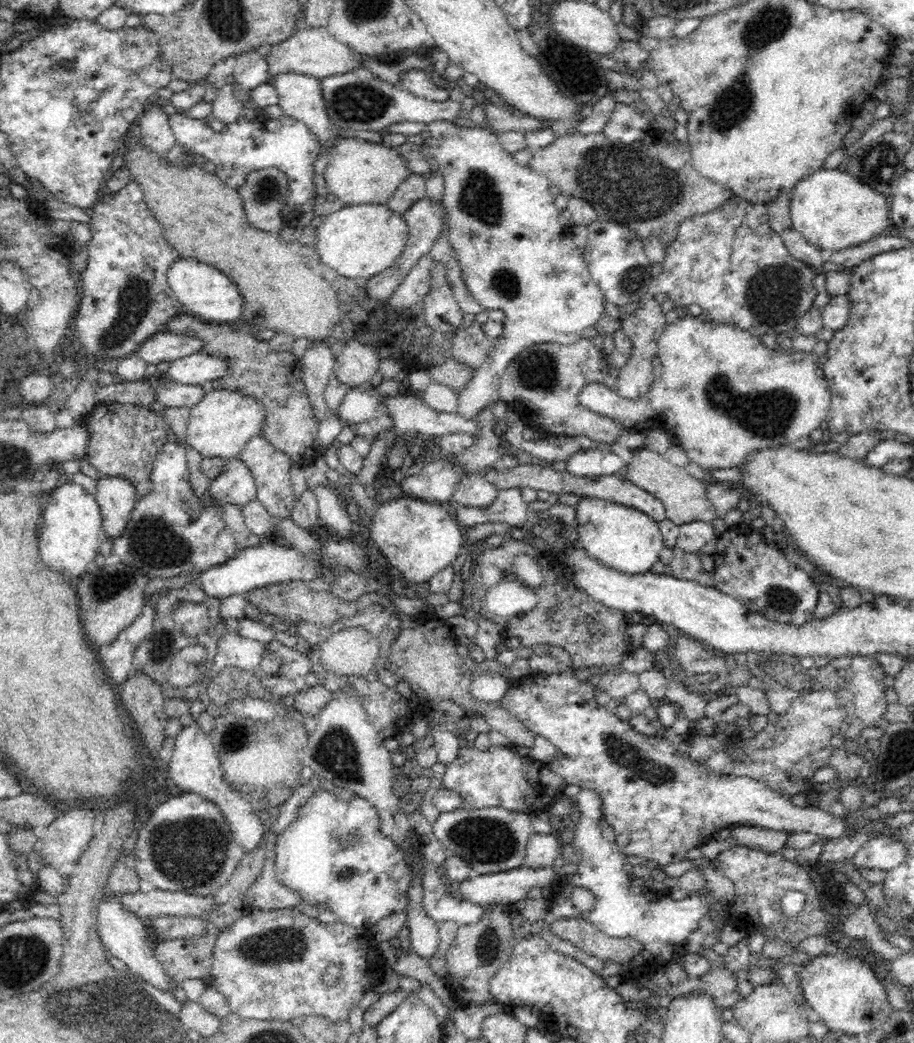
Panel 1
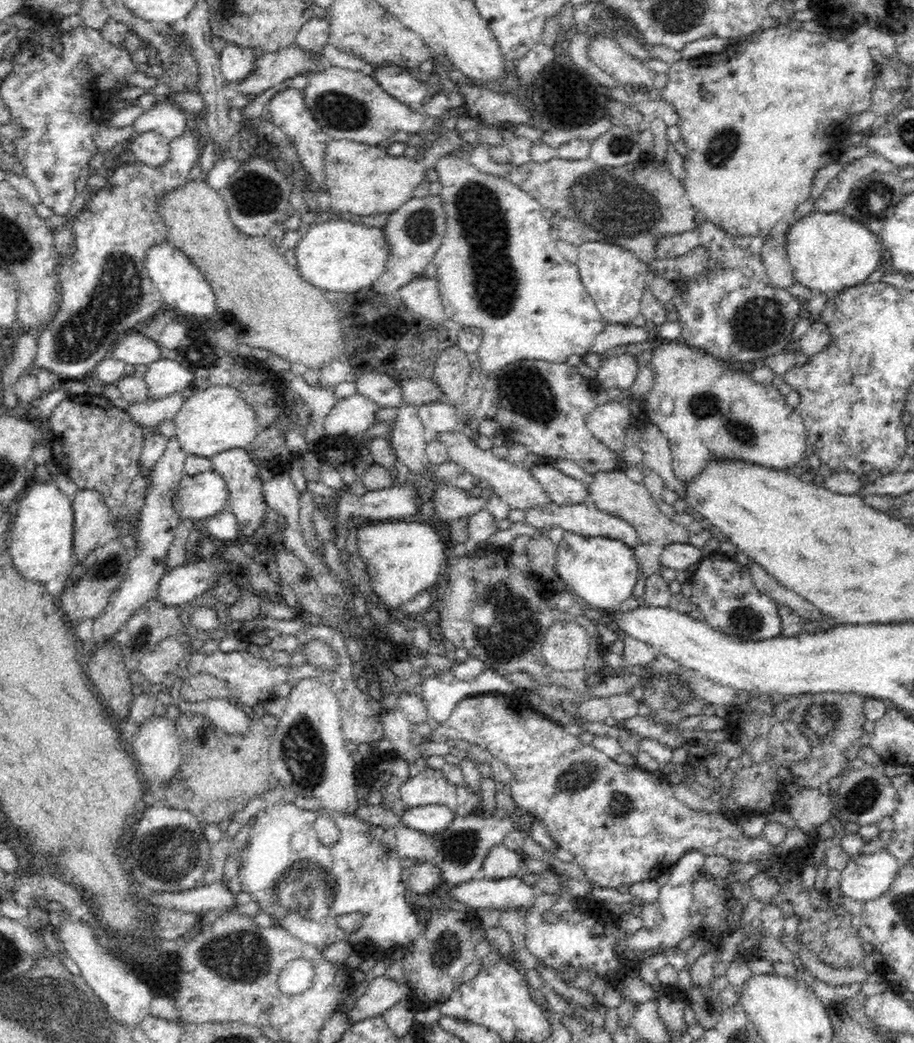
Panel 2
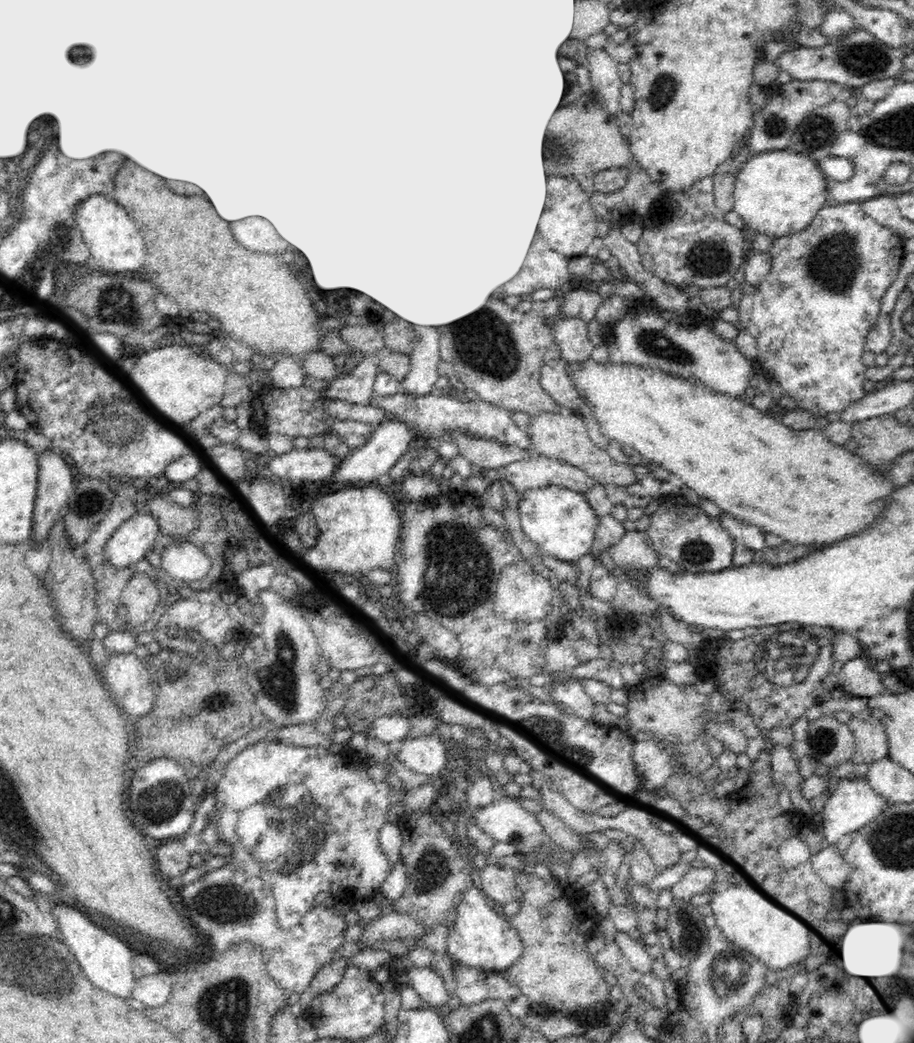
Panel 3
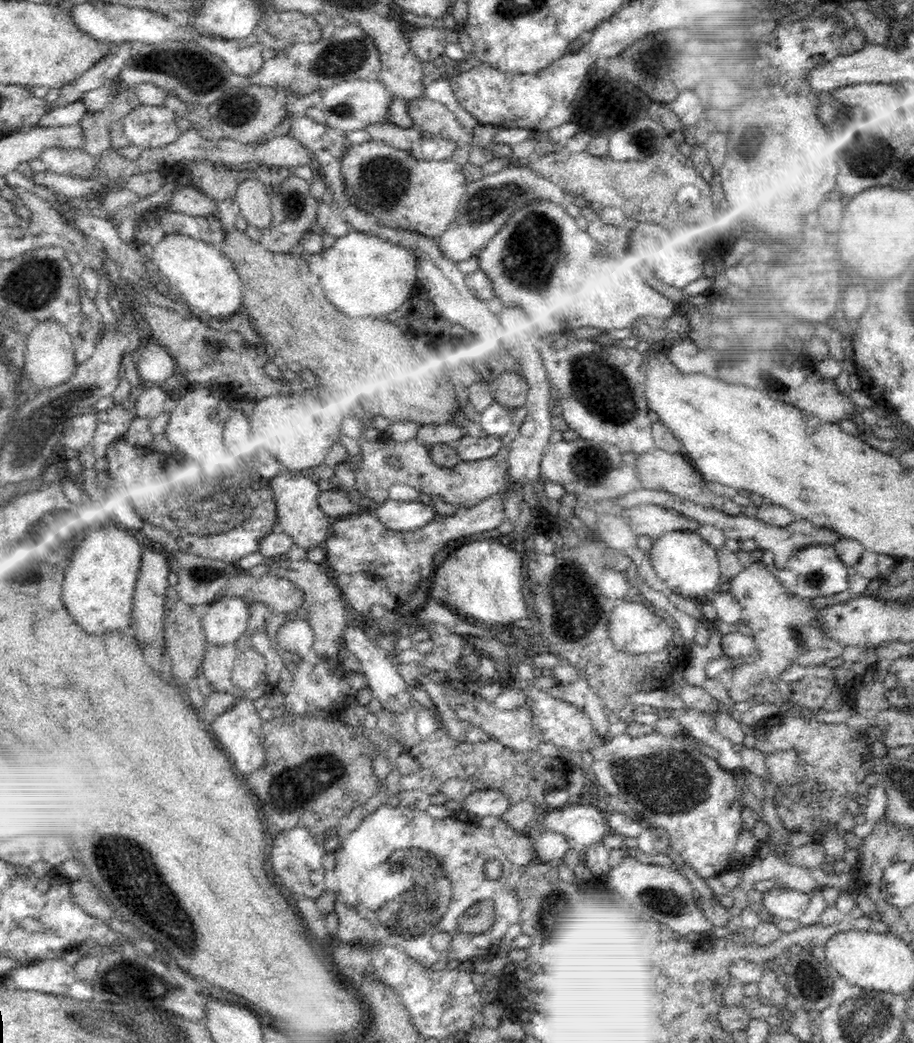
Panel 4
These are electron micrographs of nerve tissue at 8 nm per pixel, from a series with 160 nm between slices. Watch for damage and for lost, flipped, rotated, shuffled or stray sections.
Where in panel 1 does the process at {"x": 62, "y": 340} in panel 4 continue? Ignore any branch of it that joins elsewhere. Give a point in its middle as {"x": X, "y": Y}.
{"x": 10, "y": 289}

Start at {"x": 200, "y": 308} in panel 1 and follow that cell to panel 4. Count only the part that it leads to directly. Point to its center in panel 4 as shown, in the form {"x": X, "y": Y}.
{"x": 201, "y": 275}

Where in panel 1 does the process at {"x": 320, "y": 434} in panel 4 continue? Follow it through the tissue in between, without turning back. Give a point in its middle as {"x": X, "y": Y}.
{"x": 219, "y": 426}

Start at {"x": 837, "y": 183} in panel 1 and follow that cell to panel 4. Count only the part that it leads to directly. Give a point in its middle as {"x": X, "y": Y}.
{"x": 883, "y": 231}

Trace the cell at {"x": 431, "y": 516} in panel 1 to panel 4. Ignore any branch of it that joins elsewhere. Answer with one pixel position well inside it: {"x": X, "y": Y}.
{"x": 483, "y": 579}

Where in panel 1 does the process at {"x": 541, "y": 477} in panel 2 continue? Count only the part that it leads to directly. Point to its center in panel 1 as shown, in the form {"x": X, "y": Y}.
{"x": 590, "y": 463}

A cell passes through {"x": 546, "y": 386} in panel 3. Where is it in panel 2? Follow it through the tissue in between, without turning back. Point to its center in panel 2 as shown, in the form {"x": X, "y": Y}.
{"x": 609, "y": 423}

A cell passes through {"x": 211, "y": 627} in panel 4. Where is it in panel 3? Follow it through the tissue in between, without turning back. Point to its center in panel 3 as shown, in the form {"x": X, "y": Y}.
{"x": 130, "y": 544}

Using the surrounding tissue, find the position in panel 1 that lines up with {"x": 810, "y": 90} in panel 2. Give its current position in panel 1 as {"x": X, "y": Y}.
{"x": 813, "y": 60}

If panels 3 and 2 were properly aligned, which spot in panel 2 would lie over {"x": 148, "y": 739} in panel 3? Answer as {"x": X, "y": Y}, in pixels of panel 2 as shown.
{"x": 171, "y": 792}

